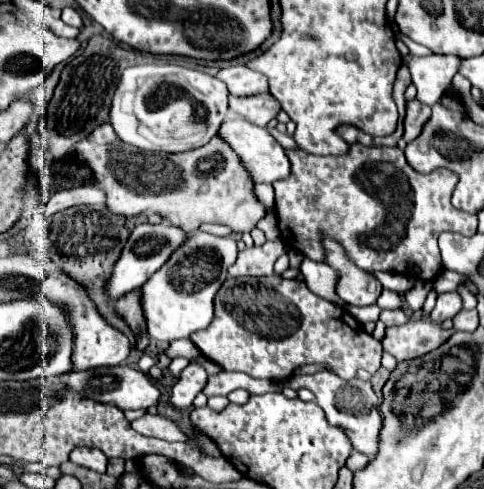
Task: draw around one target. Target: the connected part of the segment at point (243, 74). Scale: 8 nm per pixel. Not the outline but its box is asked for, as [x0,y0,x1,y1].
[217,66,267,96]

